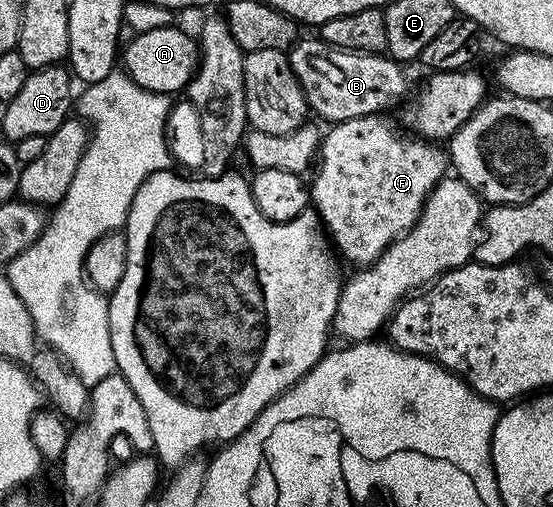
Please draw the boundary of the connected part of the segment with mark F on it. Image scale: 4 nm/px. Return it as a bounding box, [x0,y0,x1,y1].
[310,114,450,266]

